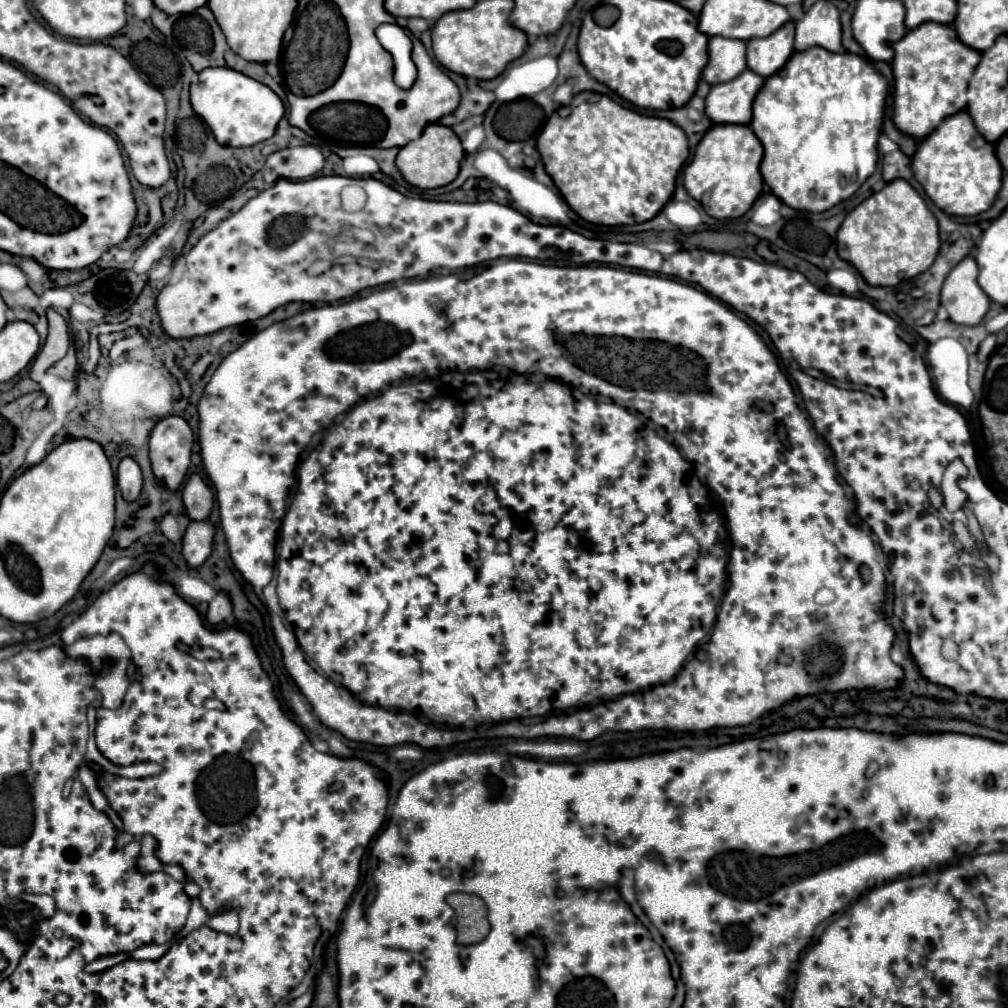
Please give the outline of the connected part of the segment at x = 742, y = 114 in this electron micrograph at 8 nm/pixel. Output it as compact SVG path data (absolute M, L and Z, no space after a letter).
M745 70L737 78L711 86L705 98L705 114L713 124L748 125L752 119L753 98L763 86L763 78Z

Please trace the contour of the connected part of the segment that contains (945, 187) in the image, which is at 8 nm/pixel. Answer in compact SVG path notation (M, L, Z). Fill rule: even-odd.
M967 112L945 118L945 122L919 144L913 156L913 172L925 194L951 216L977 216L989 210L1001 188L1003 176L995 146L981 138Z

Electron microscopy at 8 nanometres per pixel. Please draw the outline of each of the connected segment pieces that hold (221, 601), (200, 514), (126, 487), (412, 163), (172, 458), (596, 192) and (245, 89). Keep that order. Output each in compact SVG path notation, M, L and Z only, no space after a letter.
M225 592L215 594L215 598L209 602L209 610L207 610L207 622L209 624L221 624L223 620L227 620L233 614L233 606L231 600Z
M193 474L185 488L183 488L183 504L185 504L185 512L189 516L189 520L201 522L207 520L213 508L213 492L209 490L209 486L203 482L201 476Z
M123 458L117 468L117 486L127 502L135 502L141 494L141 468L133 458Z
M429 124L421 138L409 142L403 146L397 154L397 168L403 174L403 178L417 188L439 188L455 180L459 174L459 164L463 160L465 152L461 148L459 138L455 132L443 124Z
M169 416L157 422L149 440L149 458L155 478L171 492L179 490L191 464L193 432L183 418Z
M597 92L575 94L565 116L559 110L553 112L537 138L537 150L547 174L571 210L583 220L601 226L637 224L655 218L667 200L671 200L675 178L689 156L687 136L679 126L665 118L637 114Z
M205 68L199 72L199 82L191 84L191 106L205 120L215 140L223 146L255 146L275 134L277 122L283 118L285 108L279 96L265 84L237 74L229 68Z

